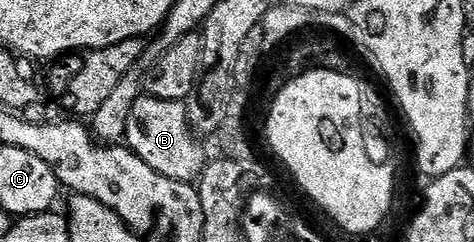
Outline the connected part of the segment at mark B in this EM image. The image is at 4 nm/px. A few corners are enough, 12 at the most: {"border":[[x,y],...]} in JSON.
{"border":[[141,95],[126,148],[195,183],[207,157],[182,101]]}

